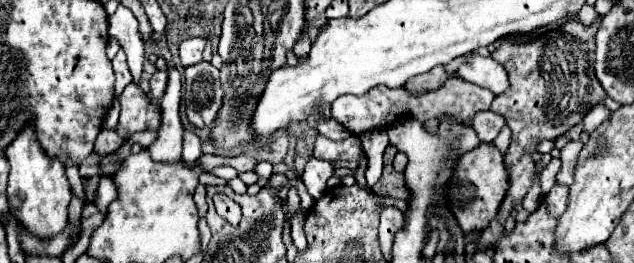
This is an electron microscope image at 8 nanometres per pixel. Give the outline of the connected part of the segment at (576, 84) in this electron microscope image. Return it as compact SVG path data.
M568 21L560 29L550 35L542 35L540 39L522 43L520 39L504 39L502 45L492 53L492 57L504 65L508 71L510 87L506 93L498 95L492 103L492 111L504 115L506 125L512 129L510 147L506 151L506 169L510 189L498 209L498 215L490 221L490 225L482 231L480 241L492 243L498 241L504 231L504 221L512 213L514 205L522 203L528 189L534 183L534 163L532 153L534 147L542 139L554 141L564 135L570 127L580 123L584 115L592 109L592 105L604 101L606 93L594 75L594 35L598 31L598 23L586 27L578 21Z

